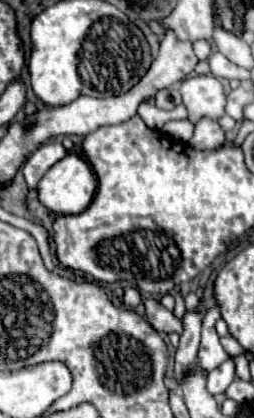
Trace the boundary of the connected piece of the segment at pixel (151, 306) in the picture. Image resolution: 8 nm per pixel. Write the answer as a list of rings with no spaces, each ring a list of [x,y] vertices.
[[[145,299],[145,317],[159,333],[183,333],[183,321],[167,311],[157,299]]]

